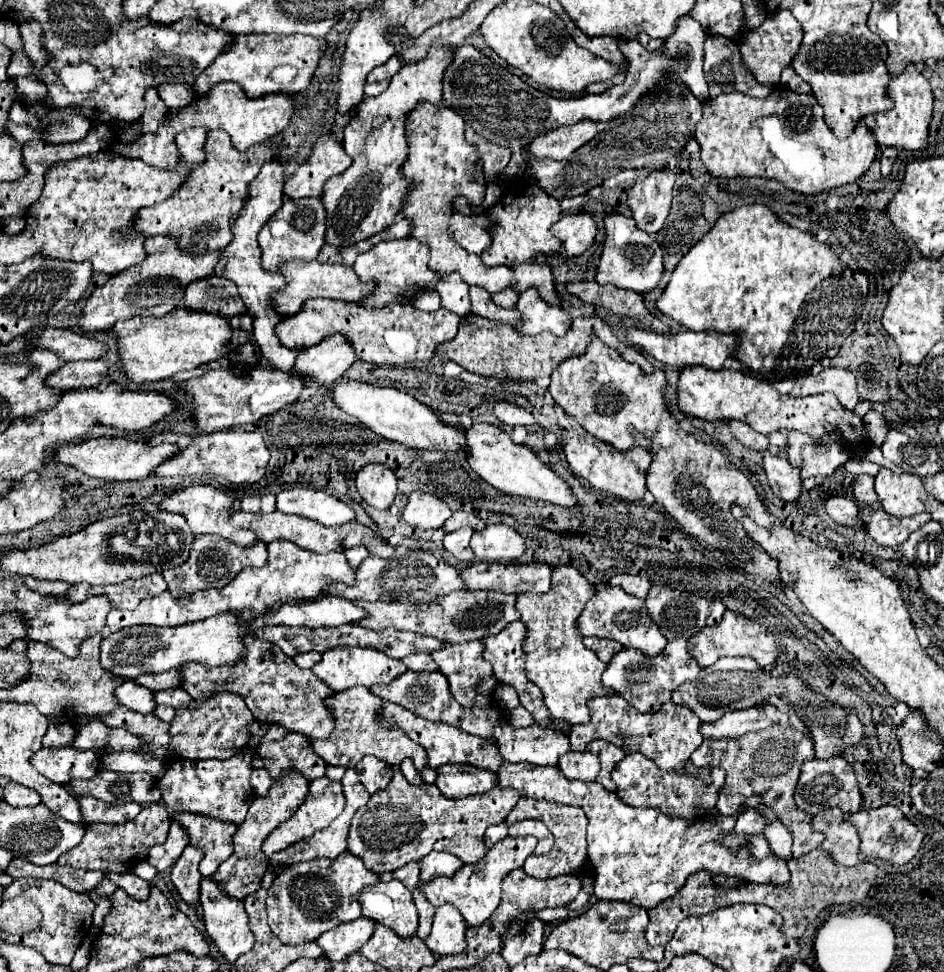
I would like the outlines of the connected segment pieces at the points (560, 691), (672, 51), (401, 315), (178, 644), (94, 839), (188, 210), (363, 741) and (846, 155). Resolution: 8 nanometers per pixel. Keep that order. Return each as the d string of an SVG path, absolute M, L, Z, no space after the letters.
M555 566L551 590L533 596L519 594L515 608L521 614L521 622L527 628L523 652L527 656L527 676L541 690L543 702L553 718L567 720L569 724L591 722L587 702L597 696L611 696L613 690L601 684L601 674L607 668L593 650L583 646L583 636L577 632L577 618L583 612L585 602L595 594L593 584L573 566Z
M681 16L677 24L679 28L669 38L663 40L661 50L645 54L625 54L629 62L629 72L623 84L613 86L601 94L585 94L567 100L539 92L537 88L523 82L519 76L511 74L507 68L501 68L499 64L489 60L471 44L457 46L451 64L447 66L443 76L443 104L461 114L467 126L471 126L477 134L485 136L487 140L493 140L495 144L513 148L513 160L509 160L509 164L501 172L501 178L503 180L519 178L525 170L523 148L525 144L529 144L529 140L553 128L577 124L583 120L611 122L613 118L629 112L637 104L637 100L641 100L641 96L649 94L661 82L661 76L663 80L679 80L693 92L695 98L705 100L707 92L707 84L703 78L705 32L701 24L697 24L691 16Z
M307 300L297 314L283 316L275 328L279 342L287 348L309 348L325 336L343 334L353 346L359 360L377 366L395 366L415 360L429 360L437 344L451 340L457 334L461 318L445 308L435 312L417 310L413 304L387 304L383 308L363 308L361 304L347 304L337 300Z
M227 612L227 614L217 614L209 620L199 620L199 622L189 622L183 626L131 626L131 628L123 628L111 636L107 636L101 642L101 666L111 672L113 676L119 678L137 678L141 674L159 674L159 672L167 672L173 668L181 668L189 662L199 662L207 668L217 668L217 666L233 666L239 664L247 658L247 650L245 650L245 638L255 636L255 626L253 622L249 624L249 620L243 620L237 616L237 612Z
M149 804L141 810L141 814L135 820L129 820L129 824L91 824L77 848L71 848L63 856L59 856L57 864L81 868L81 870L101 870L105 874L109 872L131 872L137 864L141 864L149 848L155 844L163 844L167 840L169 832L169 812L165 804Z
M211 130L205 142L205 162L187 174L185 184L181 184L173 196L151 208L141 208L133 220L133 228L143 236L173 236L177 240L177 248L189 254L219 252L233 238L229 216L241 208L247 184L259 174L259 168L265 162L275 158L275 154L277 152L269 142L255 144L245 152L237 152L225 132Z
M349 688L345 692L335 692L325 700L325 706L329 708L335 728L329 734L329 738L323 740L311 740L313 750L327 762L335 766L345 766L345 768L355 768L365 756L377 756L379 760L391 764L401 764L403 758L411 758L415 762L415 768L421 770L427 760L425 760L425 748L419 744L413 744L405 734L401 732L383 732L377 728L377 708L381 708L381 698L369 692L369 688Z
M781 84L767 98L731 92L707 100L695 140L701 144L701 162L713 176L773 178L799 194L819 194L857 180L877 154L877 142L865 124L859 122L853 136L839 140L829 132L813 94L797 94Z

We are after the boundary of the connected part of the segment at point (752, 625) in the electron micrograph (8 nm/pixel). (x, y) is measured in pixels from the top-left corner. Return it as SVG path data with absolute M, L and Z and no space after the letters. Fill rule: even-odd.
M731 610L725 612L725 616L723 616L723 620L721 620L719 626L715 626L715 628L703 628L701 632L697 632L697 636L693 636L689 640L687 646L689 646L689 654L697 660L697 664L701 668L713 664L721 656L749 656L749 658L753 658L763 668L763 666L773 664L775 658L777 658L777 652L779 652L775 636L769 634L765 630L765 626L761 626L755 620L749 620L743 614L731 612Z

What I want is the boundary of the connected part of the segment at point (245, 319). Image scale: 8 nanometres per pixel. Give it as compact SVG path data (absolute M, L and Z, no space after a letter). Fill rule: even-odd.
M251 314L229 318L229 324L231 324L231 328L241 328L241 330L249 332L249 342L253 342L253 316Z

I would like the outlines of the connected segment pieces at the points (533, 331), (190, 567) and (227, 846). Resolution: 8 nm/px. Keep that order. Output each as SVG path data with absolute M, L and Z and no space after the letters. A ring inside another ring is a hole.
M529 288L525 292L525 298L523 298L523 292L519 294L519 302L517 302L515 308L521 314L521 324L517 322L513 328L521 336L537 336L541 332L565 336L565 332L569 330L571 318L567 316L565 307L562 306L561 310L549 308L549 304L545 304L533 288Z
M203 534L197 536L193 540L193 548L189 558L173 568L173 570L165 570L163 578L167 582L167 590L171 592L173 598L179 598L185 592L197 592L197 590L207 590L207 588L221 588L227 586L243 568L247 566L263 566L267 560L267 546L263 542L257 542L253 546L237 546L221 536L213 536L213 534Z
M189 812L173 814L173 818L189 830L189 844L205 852L205 858L199 864L203 876L211 876L219 864L233 854L235 824L221 824L221 820L209 820L207 816L189 816Z

